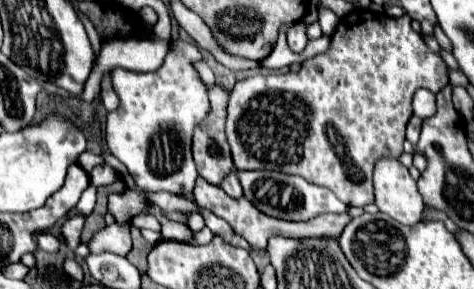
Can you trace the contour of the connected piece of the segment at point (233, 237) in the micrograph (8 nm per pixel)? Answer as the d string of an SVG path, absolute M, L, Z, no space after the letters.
M200 208L198 210L200 212L200 216L204 218L204 222L206 222L206 226L214 232L214 234L218 234L218 236L222 236L228 244L232 244L232 246L240 246L240 248L246 248L246 250L250 250L250 244L246 242L246 240L242 240L242 236L238 236L222 218L218 218L216 214L212 214L210 210L206 210L206 208Z

